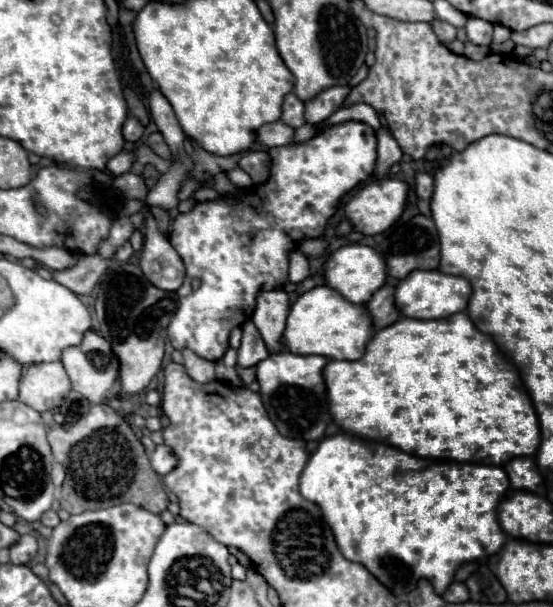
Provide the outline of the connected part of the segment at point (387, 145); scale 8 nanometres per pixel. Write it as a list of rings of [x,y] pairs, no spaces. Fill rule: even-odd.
[[[384,127],[378,129],[376,133],[378,137],[378,163],[376,163],[376,175],[386,175],[390,165],[398,163],[402,157],[402,151],[396,143],[396,139],[392,137],[392,133]]]

